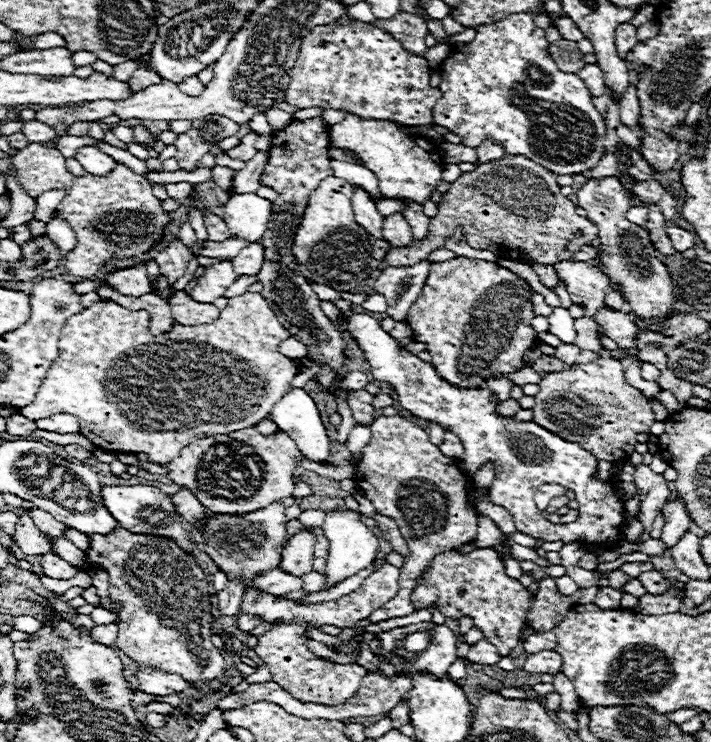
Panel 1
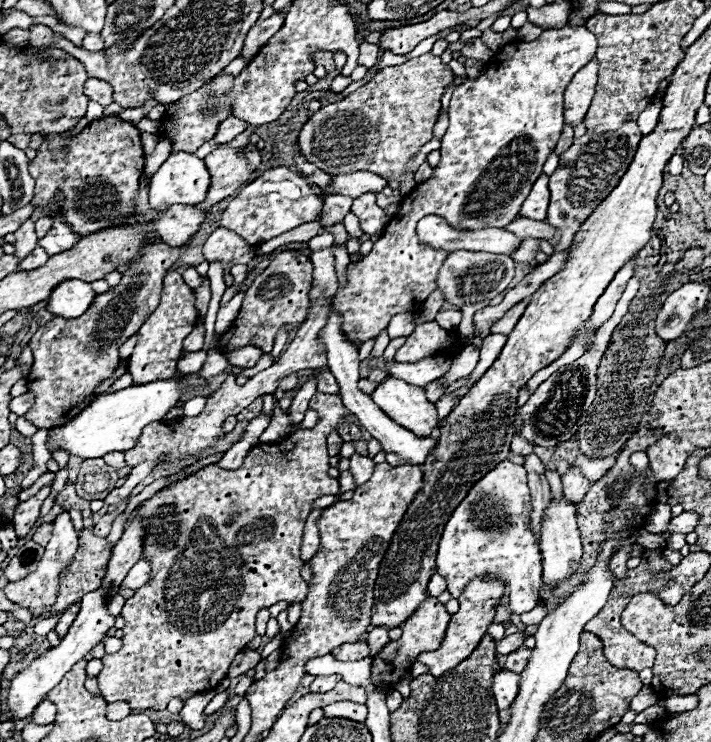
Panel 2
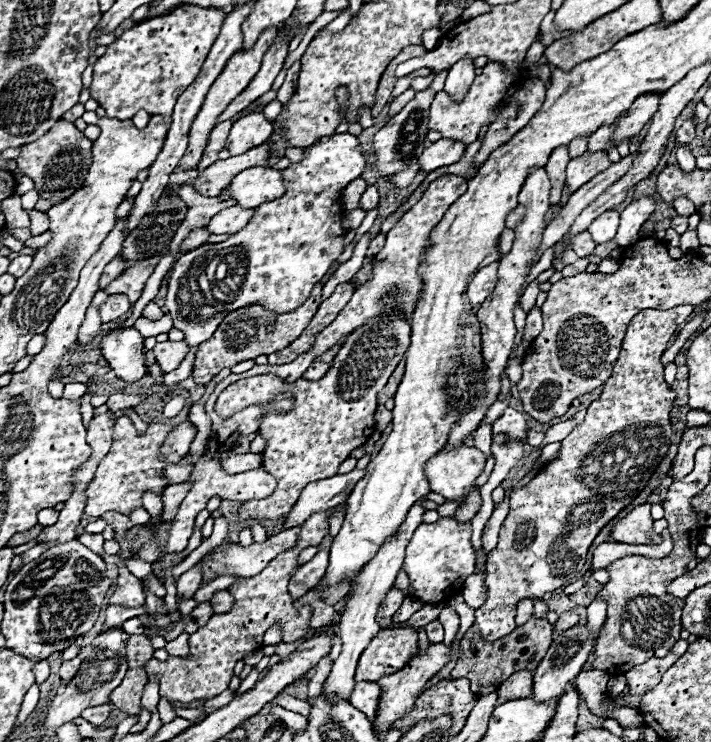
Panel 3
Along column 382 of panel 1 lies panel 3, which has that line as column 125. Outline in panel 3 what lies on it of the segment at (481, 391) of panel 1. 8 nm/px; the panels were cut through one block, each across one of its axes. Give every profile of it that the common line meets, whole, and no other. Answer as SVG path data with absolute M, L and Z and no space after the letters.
M134 328L106 334L102 338L102 354L124 382L138 382L148 374L144 338Z

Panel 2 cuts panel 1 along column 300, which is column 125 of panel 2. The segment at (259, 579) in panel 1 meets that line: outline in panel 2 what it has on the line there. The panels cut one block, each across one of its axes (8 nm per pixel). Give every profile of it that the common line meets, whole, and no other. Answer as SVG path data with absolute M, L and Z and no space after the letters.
M138 560L138 562L134 564L134 568L128 572L128 576L124 578L122 586L124 586L124 588L130 588L130 590L138 590L138 588L142 588L142 586L150 580L150 574L152 574L150 562Z

